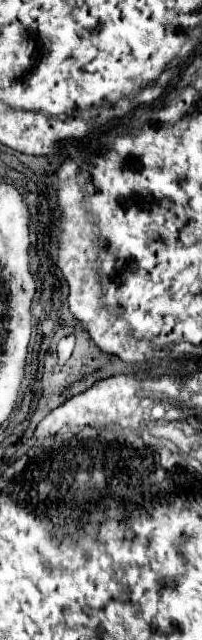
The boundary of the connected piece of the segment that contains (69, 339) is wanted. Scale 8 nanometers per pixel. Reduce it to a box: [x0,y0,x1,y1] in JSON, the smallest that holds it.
[57,335,75,363]

